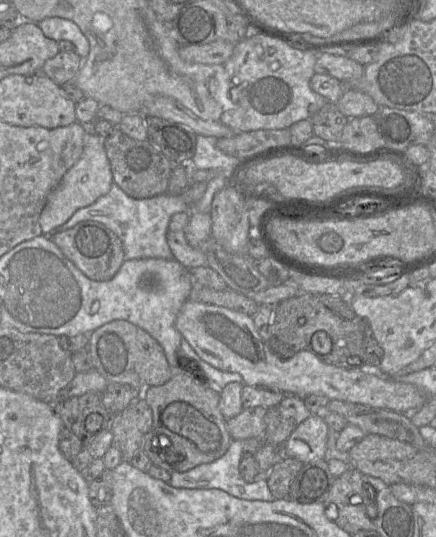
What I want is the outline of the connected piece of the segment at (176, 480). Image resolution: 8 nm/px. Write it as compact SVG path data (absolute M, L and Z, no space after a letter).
M232 440L227 452L219 459L199 465L186 472L170 472L171 478L169 485L174 488L185 489L220 489L228 494L245 500L274 501L265 478L260 478L253 483L247 483L239 472L239 464L242 459L242 450L245 440Z

